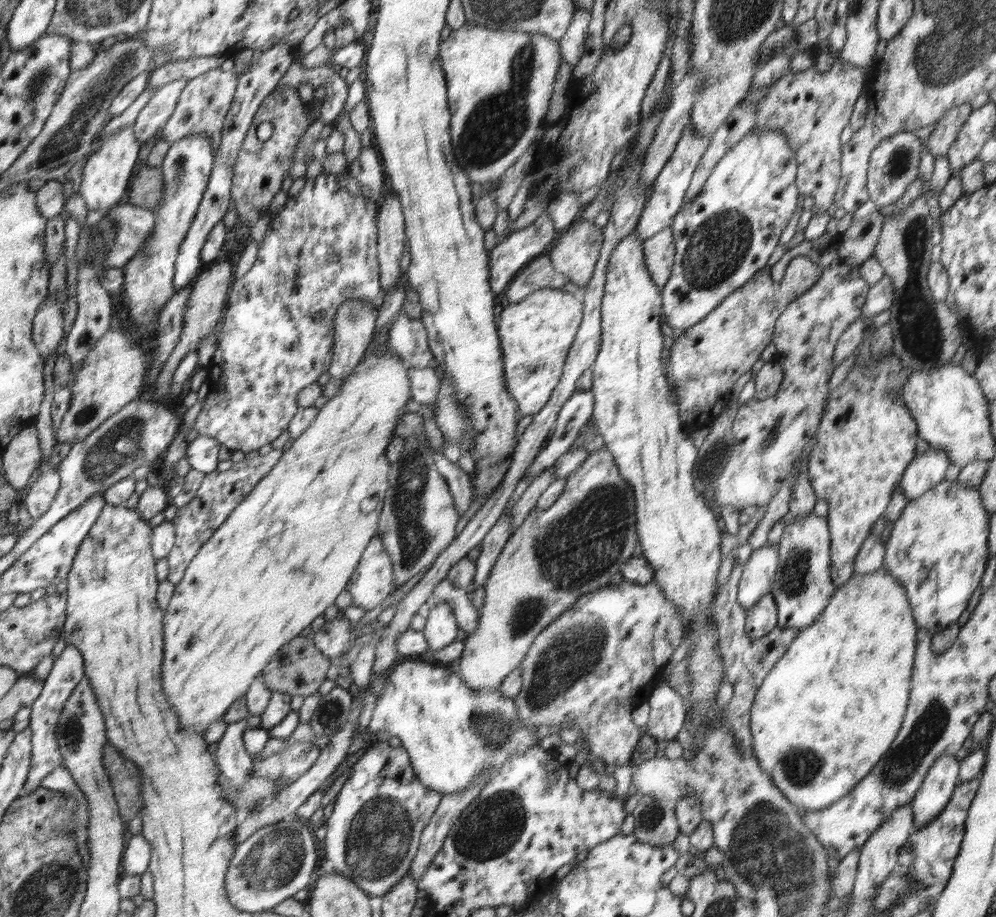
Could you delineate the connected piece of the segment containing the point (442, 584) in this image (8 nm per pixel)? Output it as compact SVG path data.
M444 578L436 585L430 599L433 604L438 601L446 601L456 617L459 628L462 628L467 636L470 636L477 629L479 621L479 612L471 603L469 591Z

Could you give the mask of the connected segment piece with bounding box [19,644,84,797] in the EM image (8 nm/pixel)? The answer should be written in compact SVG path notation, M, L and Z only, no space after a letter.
M67 644L62 653L54 659L52 669L44 681L40 696L30 706L29 728L32 731L31 768L23 791L19 795L20 797L28 796L34 790L38 790L41 787L44 777L48 776L55 768L62 766L62 754L58 751L54 729L56 729L56 722L58 721L58 717L60 717L65 702L76 688L76 685L82 680L83 676L84 663L82 653L73 644Z

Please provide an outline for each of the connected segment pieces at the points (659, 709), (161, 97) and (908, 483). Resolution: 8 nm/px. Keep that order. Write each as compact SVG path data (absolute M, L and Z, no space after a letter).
M661 682L649 699L647 735L657 741L672 741L685 724L687 708L681 694L667 682Z
M177 78L151 94L132 125L135 137L140 139L140 142L149 140L168 122L186 83L185 78Z
M930 448L924 454L917 454L900 479L899 491L910 501L920 498L922 493L944 481L950 463L941 448Z

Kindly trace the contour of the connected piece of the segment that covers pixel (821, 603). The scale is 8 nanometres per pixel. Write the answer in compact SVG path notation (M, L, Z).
M814 514L794 522L786 516L786 528L777 542L778 570L769 594L777 606L777 626L803 629L822 614L837 589L831 577L831 536L825 518Z

